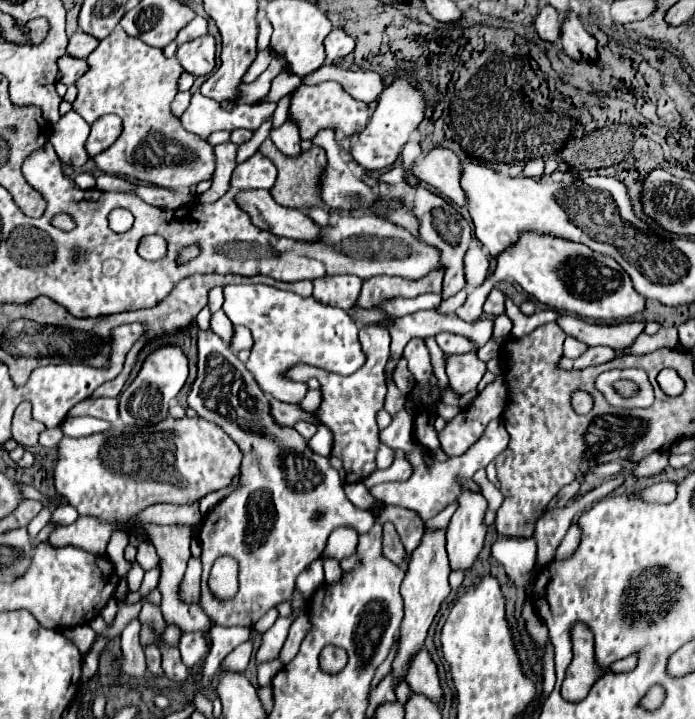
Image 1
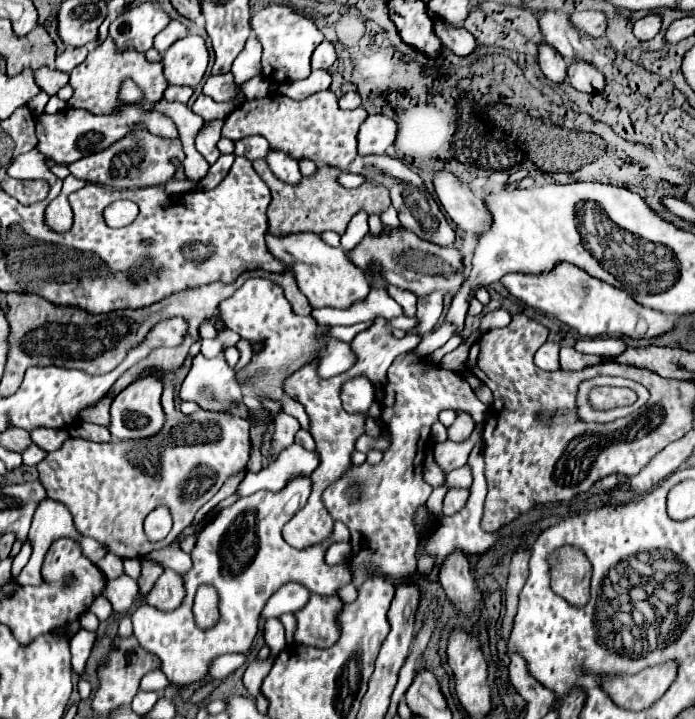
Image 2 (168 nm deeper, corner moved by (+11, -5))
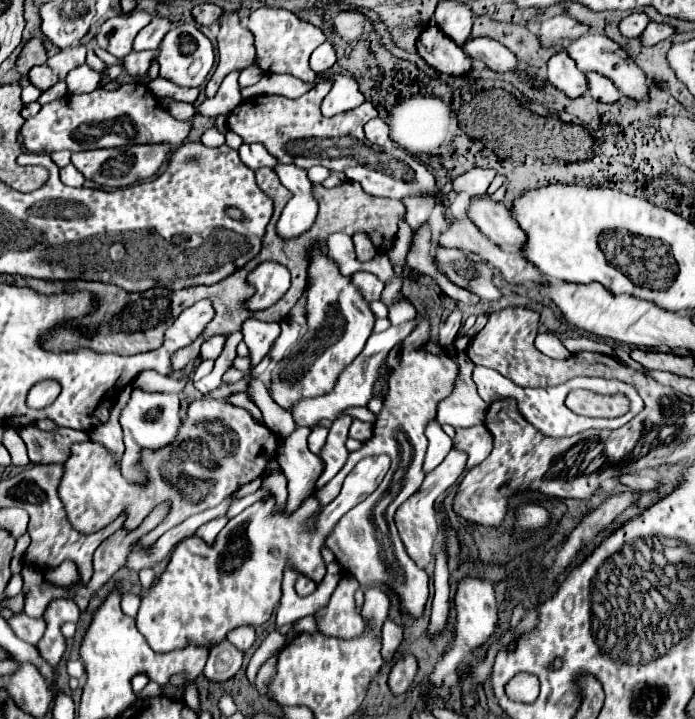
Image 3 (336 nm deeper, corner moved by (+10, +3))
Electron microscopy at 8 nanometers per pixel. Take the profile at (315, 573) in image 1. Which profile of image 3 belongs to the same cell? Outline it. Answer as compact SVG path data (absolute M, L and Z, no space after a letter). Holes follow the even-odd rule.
M300 574L300 576L296 578L296 586L294 586L294 588L296 588L296 594L298 594L298 596L308 596L308 594L312 594L312 592L316 590L316 582L310 580L308 576L302 576L302 574Z

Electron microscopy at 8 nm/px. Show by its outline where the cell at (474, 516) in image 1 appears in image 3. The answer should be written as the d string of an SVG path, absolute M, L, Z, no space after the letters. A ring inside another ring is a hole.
M464 578L458 584L458 592L456 592L456 610L458 610L458 624L456 624L456 638L452 642L452 648L448 650L448 654L442 658L442 662L436 664L434 672L430 674L430 688L440 688L444 684L446 674L454 672L458 668L458 664L464 662L464 658L468 658L472 654L474 648L482 646L494 632L498 626L498 610L496 610L496 598L494 598L494 588L490 582L486 580L474 580L474 578Z

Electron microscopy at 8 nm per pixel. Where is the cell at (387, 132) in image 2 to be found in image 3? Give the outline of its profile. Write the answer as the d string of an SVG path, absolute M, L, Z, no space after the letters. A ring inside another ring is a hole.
M374 118L364 126L364 134L372 144L384 146L388 140L388 124L382 118Z

